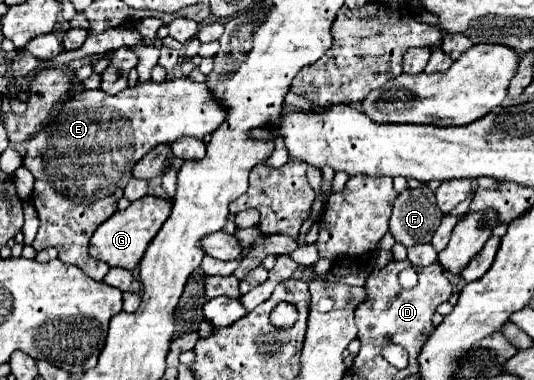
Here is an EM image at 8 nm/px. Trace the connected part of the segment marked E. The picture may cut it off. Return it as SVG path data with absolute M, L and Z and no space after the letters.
M184 76L164 80L160 84L146 82L134 88L126 88L116 96L110 96L102 90L84 90L76 94L58 112L54 112L50 122L32 140L28 140L26 146L24 166L36 178L32 202L40 218L40 228L32 242L32 248L44 250L54 246L58 248L58 258L62 262L82 268L94 280L102 280L110 266L90 256L88 242L94 230L116 212L116 202L122 198L122 190L132 178L134 164L156 144L172 144L182 136L202 140L206 134L214 132L226 120L226 114L226 106L214 98L206 82L194 82L192 78Z

